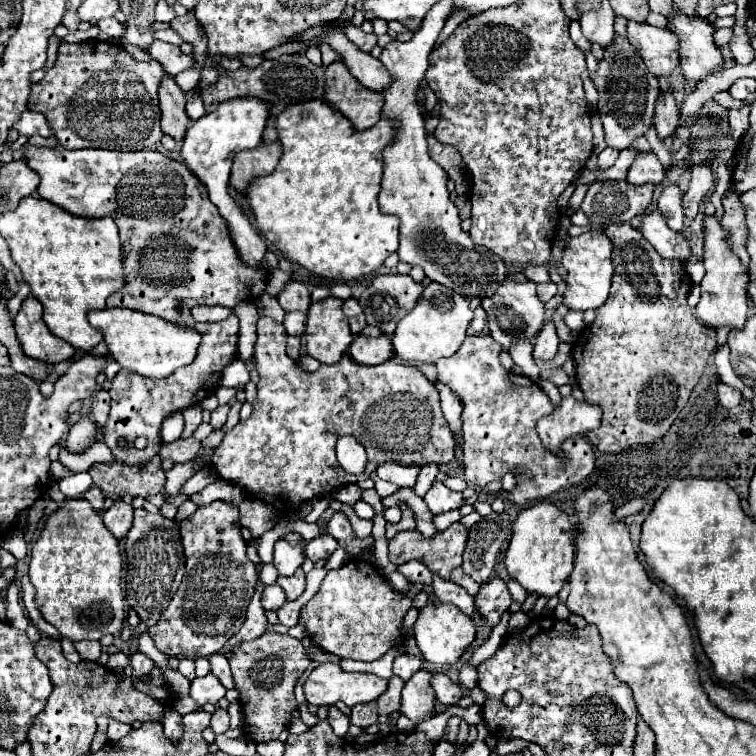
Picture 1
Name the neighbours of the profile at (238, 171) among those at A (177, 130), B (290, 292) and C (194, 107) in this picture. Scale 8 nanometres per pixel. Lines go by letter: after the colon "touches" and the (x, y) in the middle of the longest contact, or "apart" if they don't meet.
A: apart
B: apart
C: apart

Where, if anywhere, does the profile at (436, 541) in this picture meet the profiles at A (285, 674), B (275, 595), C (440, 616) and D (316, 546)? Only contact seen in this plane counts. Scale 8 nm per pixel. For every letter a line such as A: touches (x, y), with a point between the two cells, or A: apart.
A: apart
B: apart
C: apart
D: apart

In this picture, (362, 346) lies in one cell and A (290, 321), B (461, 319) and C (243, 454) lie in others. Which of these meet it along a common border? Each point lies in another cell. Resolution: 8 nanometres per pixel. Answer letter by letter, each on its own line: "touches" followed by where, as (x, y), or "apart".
A: apart
B: touches (392, 346)
C: touches (365, 364)

